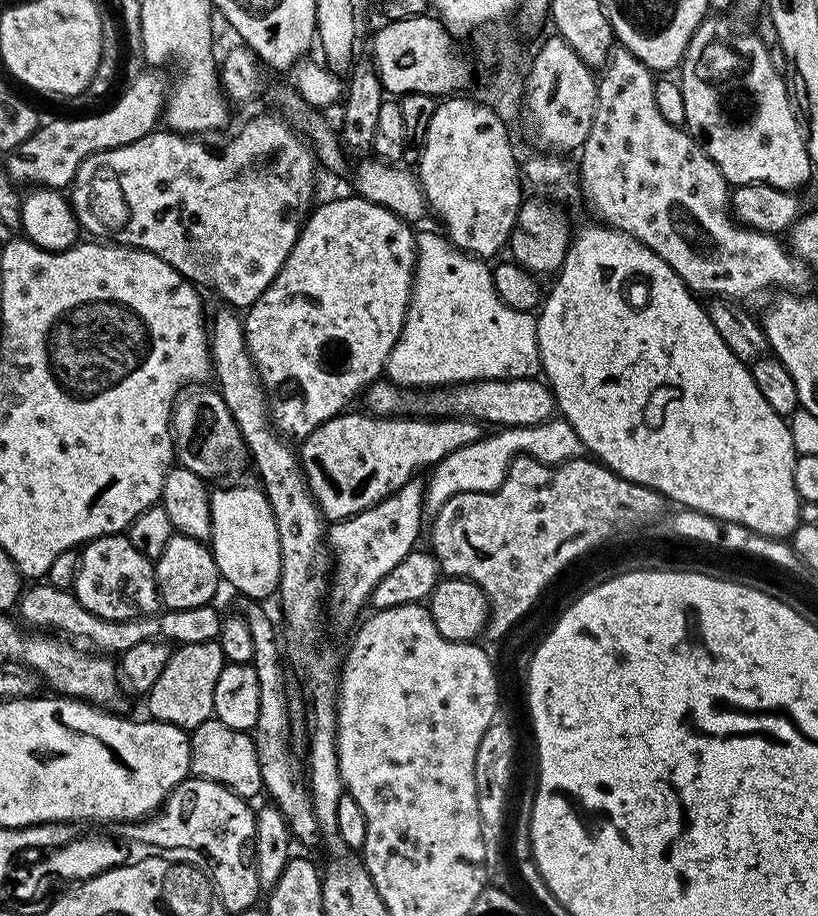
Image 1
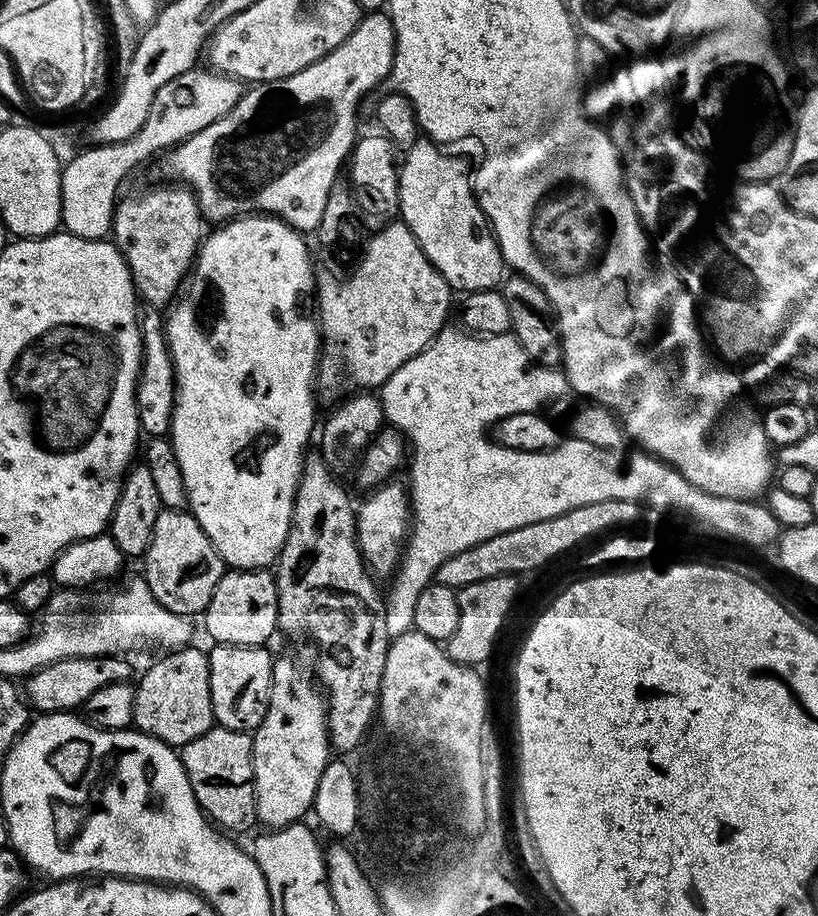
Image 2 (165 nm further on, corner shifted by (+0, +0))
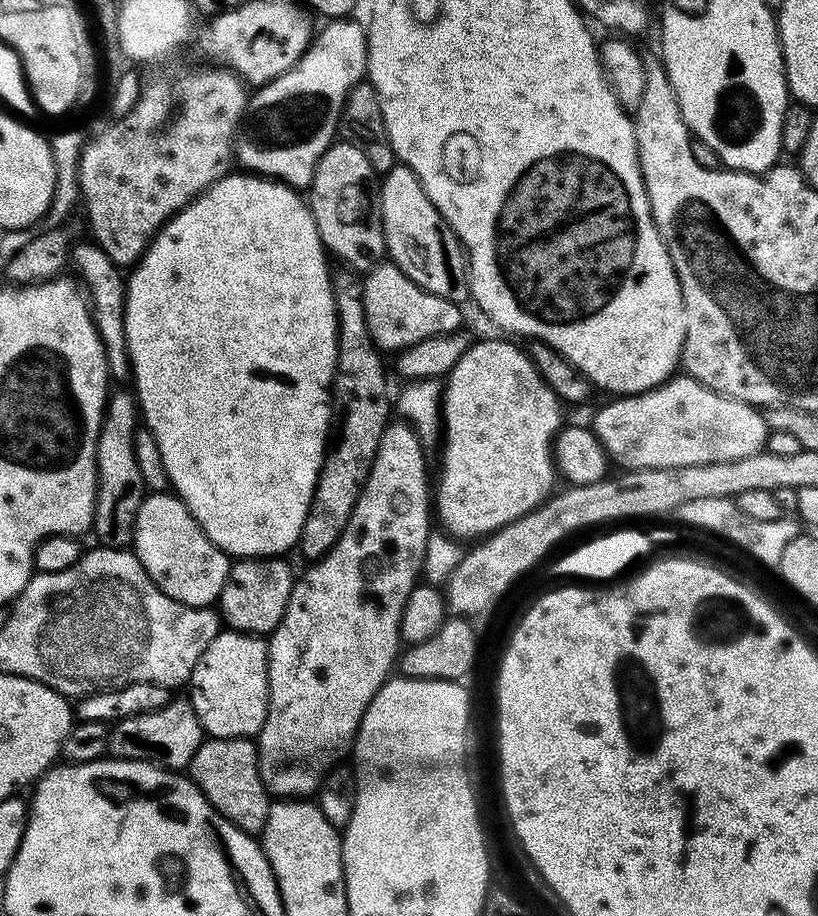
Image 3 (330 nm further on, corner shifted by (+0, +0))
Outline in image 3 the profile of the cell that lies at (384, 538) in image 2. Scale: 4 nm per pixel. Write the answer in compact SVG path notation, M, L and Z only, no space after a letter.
M390 422L382 434L382 442L378 442L378 454L374 458L374 466L370 466L370 474L364 483L362 494L350 514L350 522L346 522L346 530L342 530L342 538L321 560L309 563L304 573L295 577L290 590L290 602L286 602L286 614L282 614L282 622L267 637L268 646L268 713L258 737L260 753L260 777L265 788L276 798L308 798L319 789L324 777L341 763L344 755L356 743L356 733L360 731L360 723L370 706L370 702L378 694L378 690L393 675L398 653L402 648L400 623L402 610L406 606L406 598L415 590L424 570L426 546L430 529L428 529L428 512L430 516L430 480L428 484L428 464L424 461L425 445L420 436L406 422Z

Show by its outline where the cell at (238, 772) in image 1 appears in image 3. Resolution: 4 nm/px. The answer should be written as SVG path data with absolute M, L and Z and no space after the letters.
M205 739L204 744L198 746L198 754L194 754L194 758L188 763L186 772L219 816L225 816L234 826L238 826L238 830L253 838L263 833L270 793L260 777L260 753L251 739Z

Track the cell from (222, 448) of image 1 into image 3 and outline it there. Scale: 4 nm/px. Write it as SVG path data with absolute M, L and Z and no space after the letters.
M95 242L87 243L73 243L70 249L70 264L71 267L72 264L76 267L77 274L75 273L75 275L78 277L79 283L86 289L86 296L92 309L92 321L96 323L96 328L100 331L100 338L106 350L109 377L113 381L127 381L132 375L132 363L128 360L126 330L124 329L124 290L126 280L121 269L117 268L114 262L110 262L110 258L106 258L106 254Z

